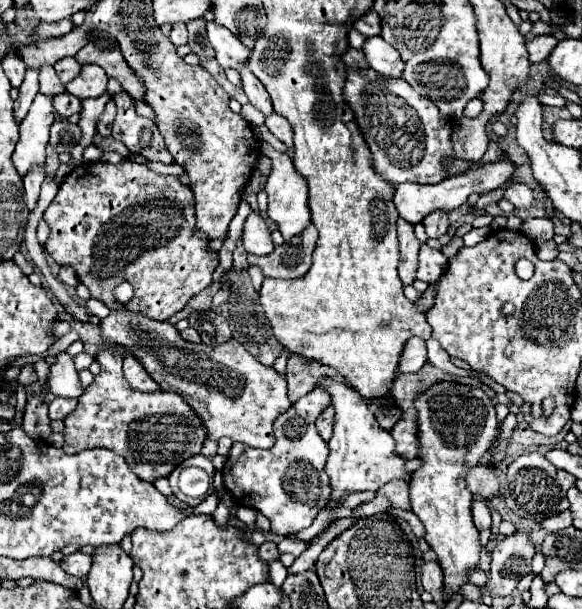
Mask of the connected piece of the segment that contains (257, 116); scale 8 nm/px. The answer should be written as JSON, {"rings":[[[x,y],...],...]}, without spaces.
{"rings":[[[250,103],[242,106],[240,114],[252,126],[259,126],[265,123],[264,115]]]}

